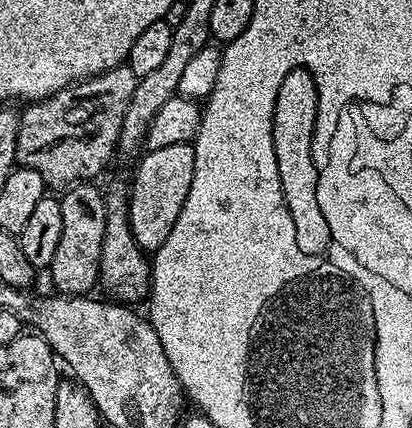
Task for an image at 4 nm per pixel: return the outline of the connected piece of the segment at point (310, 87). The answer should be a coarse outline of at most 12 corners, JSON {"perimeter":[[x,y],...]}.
{"perimeter":[[316,73],[279,94],[275,144],[299,246],[319,252],[327,226],[315,200],[309,134]]}

